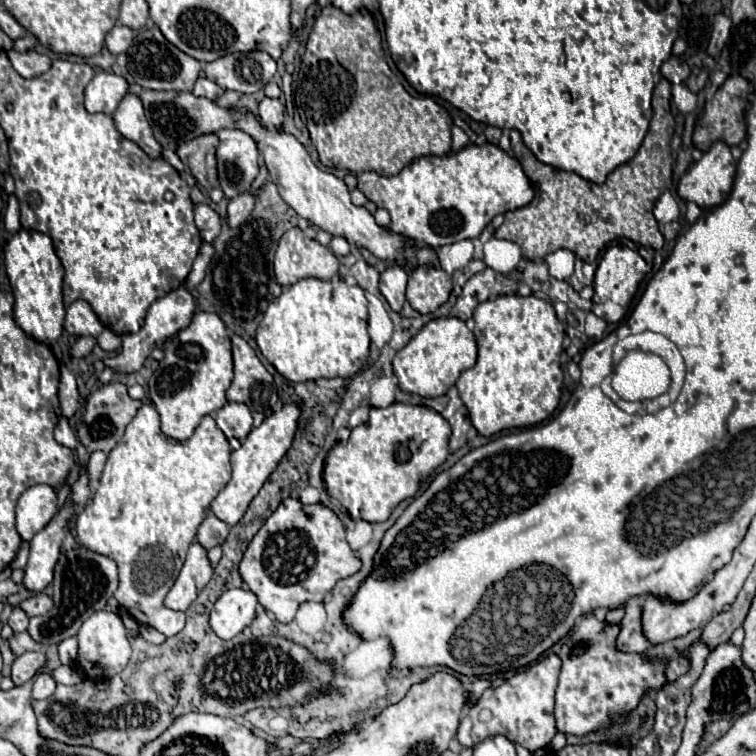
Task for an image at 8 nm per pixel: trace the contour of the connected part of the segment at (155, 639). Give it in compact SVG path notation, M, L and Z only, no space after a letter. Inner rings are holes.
M142 626L141 635L147 641L149 641L155 645L160 645L166 640L166 637L163 634L161 634L155 628L150 627L150 626Z

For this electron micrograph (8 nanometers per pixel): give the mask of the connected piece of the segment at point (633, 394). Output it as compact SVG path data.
M628 352L624 358L624 378L616 380L614 388L626 400L648 400L666 392L668 384L670 370L656 354Z

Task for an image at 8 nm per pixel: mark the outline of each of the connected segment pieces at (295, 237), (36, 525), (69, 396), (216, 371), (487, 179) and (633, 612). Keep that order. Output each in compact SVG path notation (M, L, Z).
M292 228L278 242L274 274L280 286L290 286L310 276L330 280L338 274L338 258L330 248L306 238L300 228Z
M36 484L28 488L16 504L16 528L22 540L32 540L58 512L56 492L48 484Z
M60 364L60 388L58 388L58 396L60 396L60 406L62 406L62 416L68 420L76 414L78 408L78 388L76 388L76 380L72 376L72 372Z
M198 312L188 328L164 344L164 360L148 384L150 400L160 414L162 432L174 440L188 440L202 416L226 404L226 390L232 376L232 346L224 322L218 314Z
M468 144L466 148L448 154L448 156L422 156L416 158L410 166L406 166L400 174L396 176L380 176L376 172L364 172L358 174L358 190L372 200L378 208L388 210L392 226L390 230L396 234L402 234L406 238L424 242L432 248L440 248L446 244L454 244L466 238L476 238L480 232L486 228L486 224L496 216L504 214L508 210L522 208L532 202L534 198L534 188L524 174L520 162L512 156L508 156L502 148L496 144Z
M632 598L626 602L624 606L626 614L620 622L620 634L616 638L616 648L624 650L624 652L644 652L648 650L652 644L644 638L642 634L642 626L640 626L640 604L638 598Z

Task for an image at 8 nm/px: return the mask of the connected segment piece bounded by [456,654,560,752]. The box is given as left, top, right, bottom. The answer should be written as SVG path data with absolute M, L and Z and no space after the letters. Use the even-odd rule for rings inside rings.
M550 654L528 670L514 674L498 688L488 688L480 702L466 712L466 718L460 718L458 726L458 742L466 748L480 744L488 736L504 734L508 740L522 744L530 752L544 748L556 734L554 726L554 692L560 674L560 658ZM530 722L530 724L528 724Z

